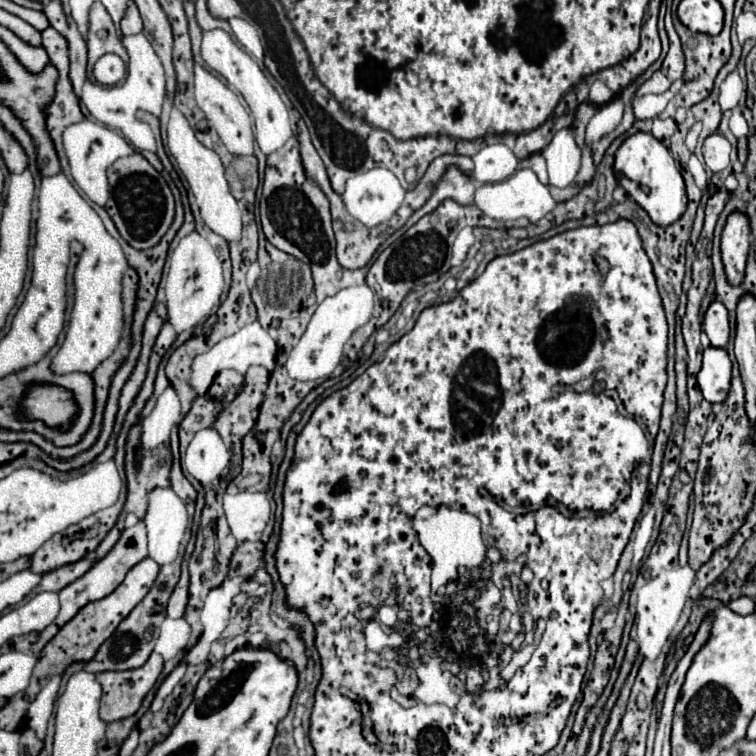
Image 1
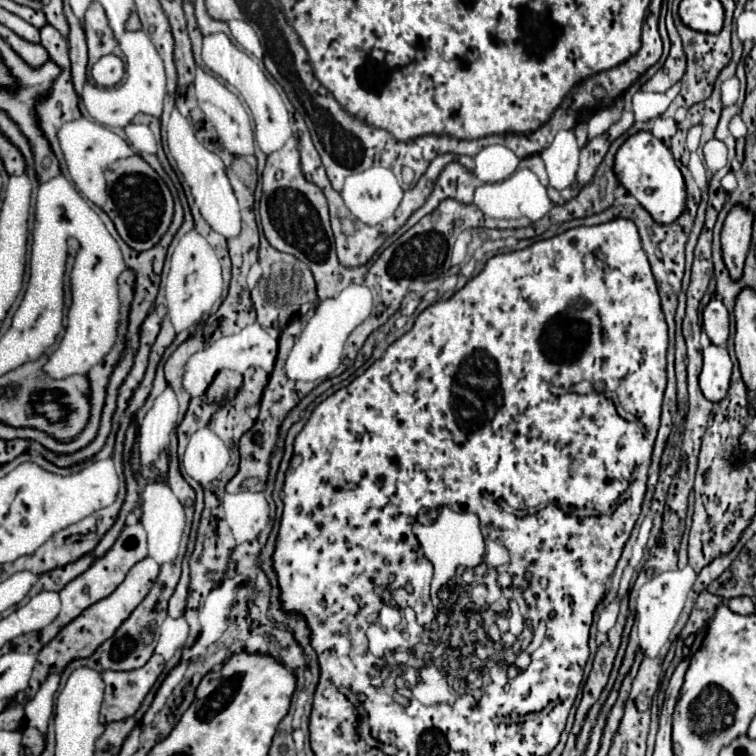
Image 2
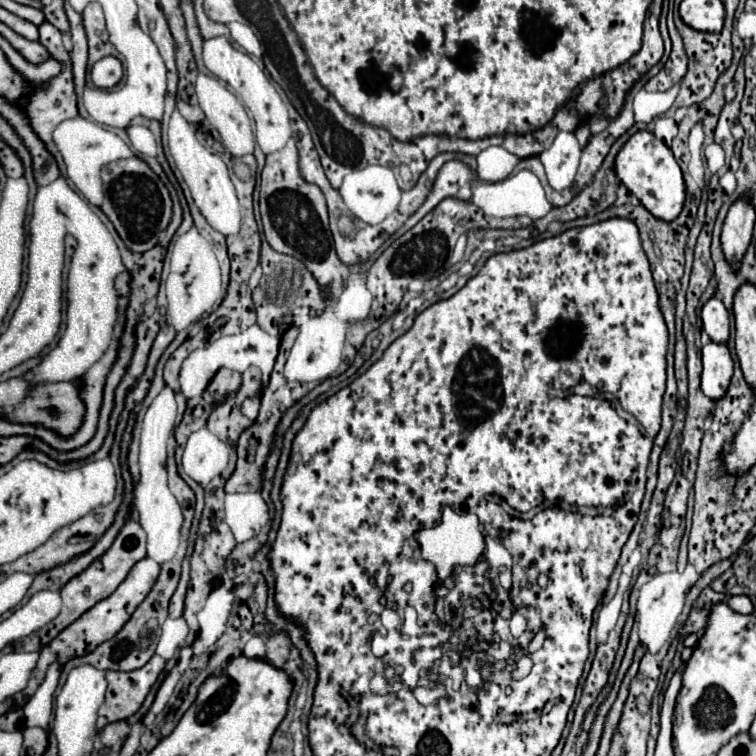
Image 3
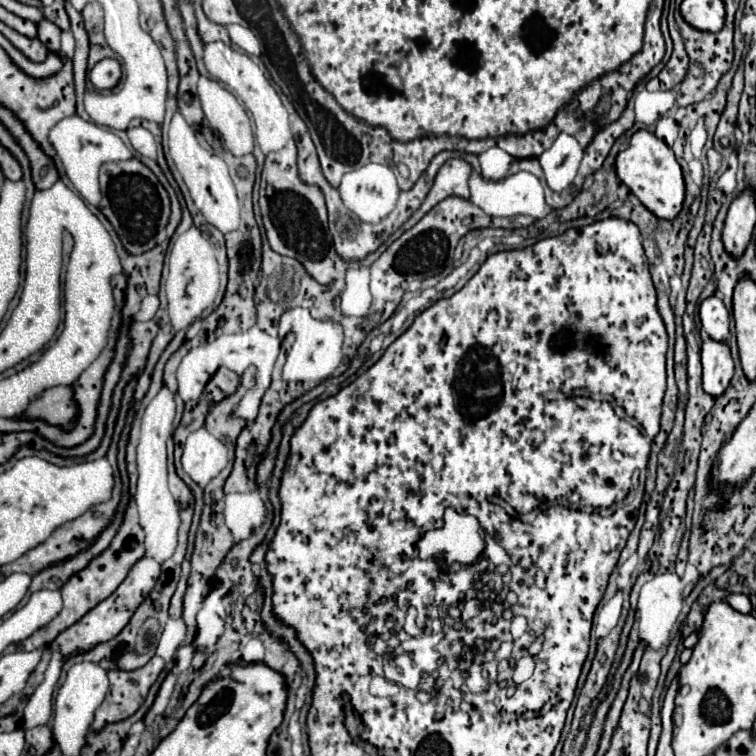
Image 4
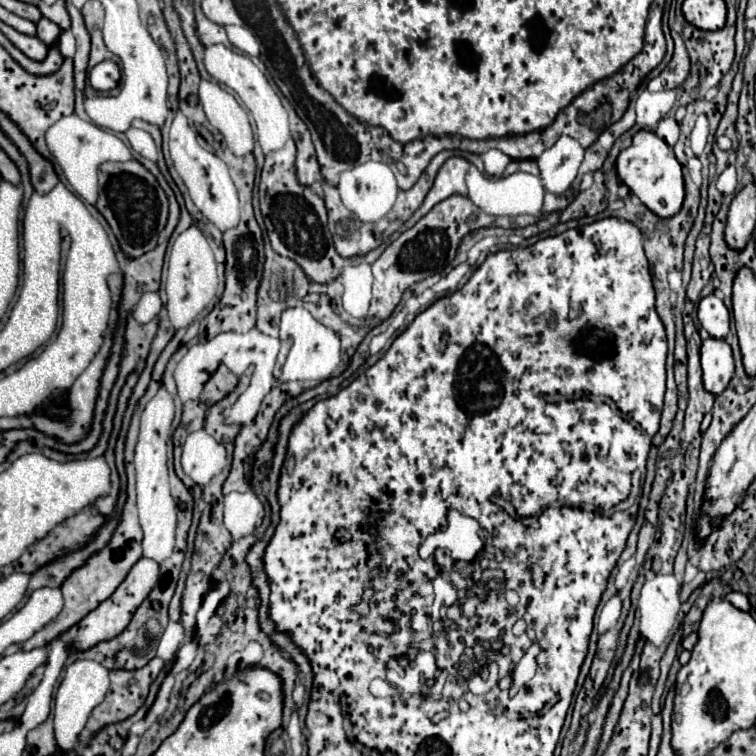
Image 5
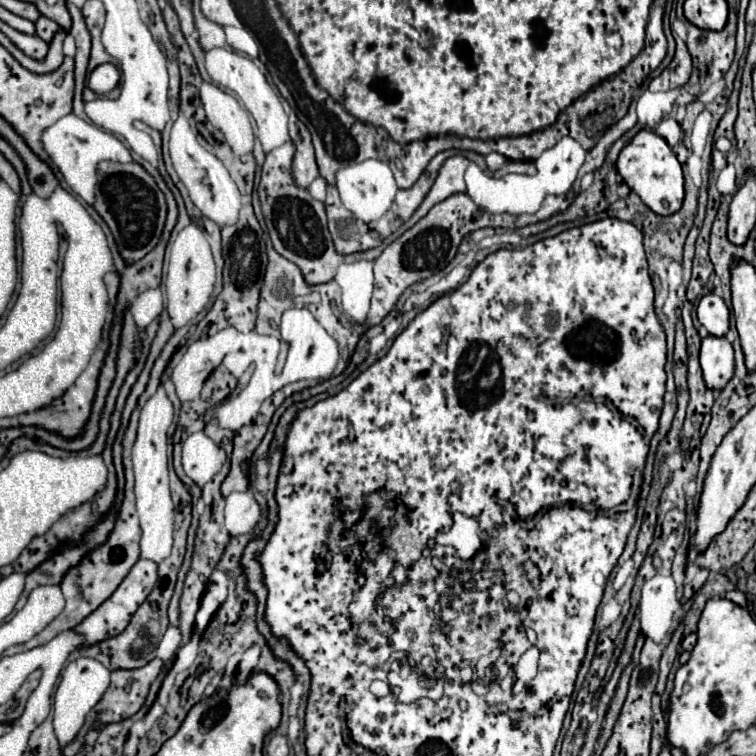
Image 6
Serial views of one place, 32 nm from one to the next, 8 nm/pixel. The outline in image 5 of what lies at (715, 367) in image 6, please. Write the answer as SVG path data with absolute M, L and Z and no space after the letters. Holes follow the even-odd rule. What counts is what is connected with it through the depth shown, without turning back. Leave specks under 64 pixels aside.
M706 338L700 348L700 362L704 370L704 388L712 394L720 394L734 376L730 344L726 340Z

